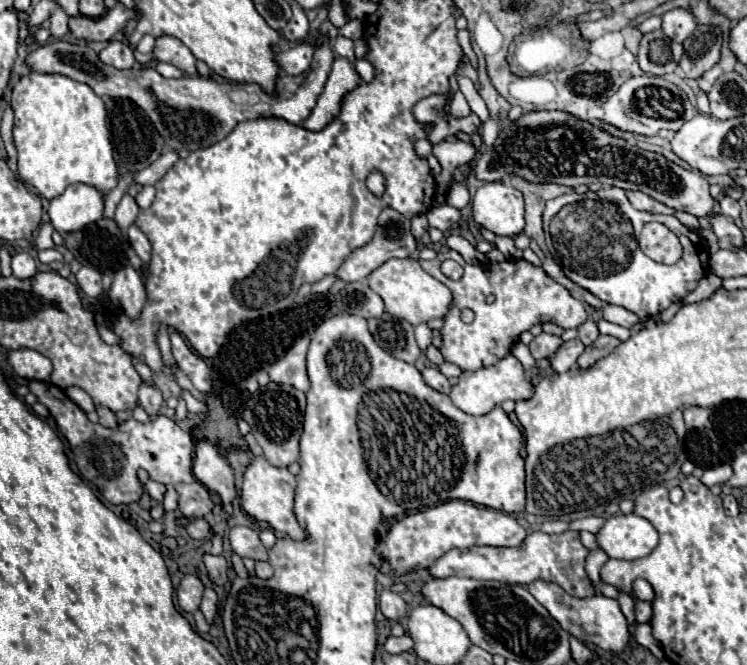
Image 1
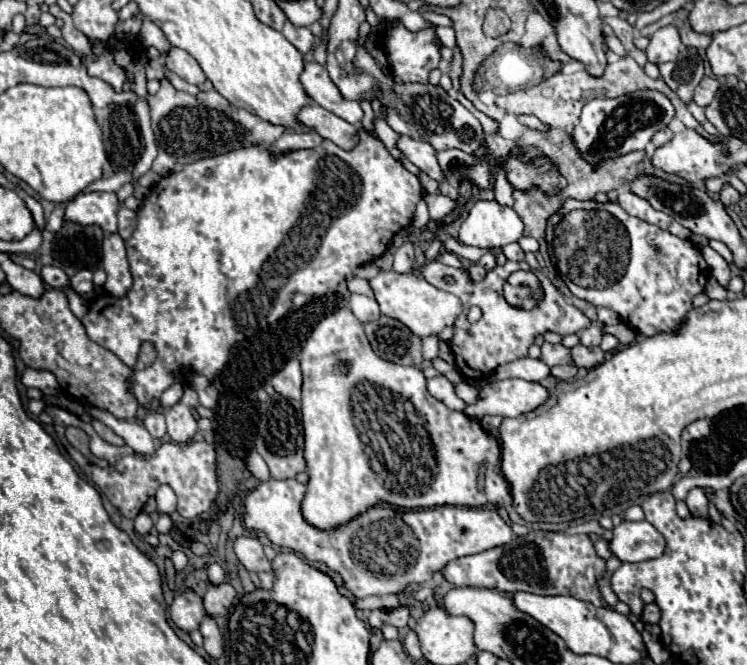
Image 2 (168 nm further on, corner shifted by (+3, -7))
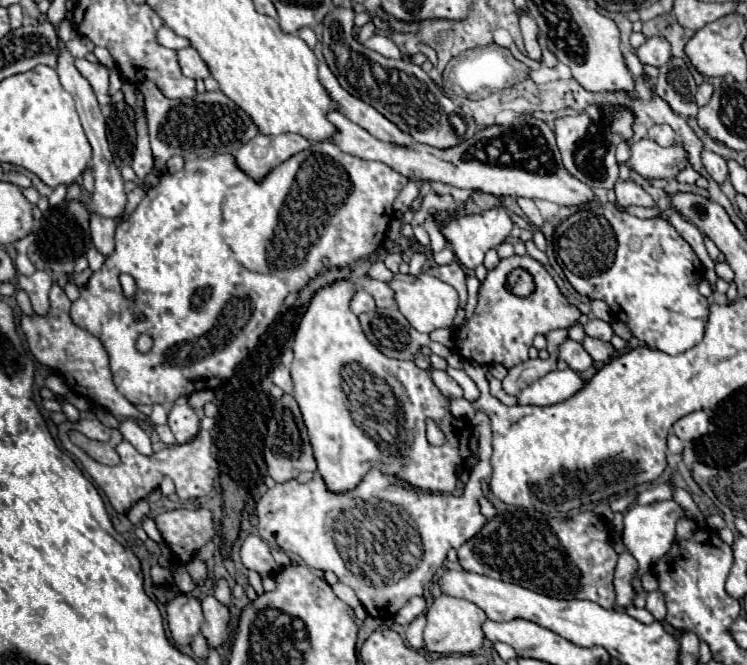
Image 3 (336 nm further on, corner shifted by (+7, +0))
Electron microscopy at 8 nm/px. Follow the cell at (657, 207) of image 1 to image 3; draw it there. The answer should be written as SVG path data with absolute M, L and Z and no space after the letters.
M619 180L615 184L615 196L617 196L617 202L621 206L631 206L631 204L635 204L635 206L655 206L653 198L639 184L635 184L631 180L627 180L627 182Z

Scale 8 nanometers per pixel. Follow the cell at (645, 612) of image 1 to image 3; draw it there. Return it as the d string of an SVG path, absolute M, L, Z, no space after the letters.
M653 590L647 594L647 610L657 618L665 618L665 594L661 590Z

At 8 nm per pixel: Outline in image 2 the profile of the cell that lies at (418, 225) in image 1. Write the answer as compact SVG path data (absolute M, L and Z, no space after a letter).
M405 241L397 251L395 251L395 261L393 261L393 271L397 273L407 273L413 267L415 261L415 245L411 241Z

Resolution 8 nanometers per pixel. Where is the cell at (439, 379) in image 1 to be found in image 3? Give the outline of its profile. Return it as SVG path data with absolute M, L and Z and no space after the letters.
M431 370L431 378L443 396L447 396L447 398L461 398L463 396L461 386L445 370Z

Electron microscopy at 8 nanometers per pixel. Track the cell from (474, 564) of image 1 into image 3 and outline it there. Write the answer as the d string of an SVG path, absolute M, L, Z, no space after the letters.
M511 508L487 520L459 550L459 564L489 578L519 584L537 594L561 600L591 600L603 608L615 606L613 572L619 554L611 546L605 520L587 510L575 518L547 518L537 510Z

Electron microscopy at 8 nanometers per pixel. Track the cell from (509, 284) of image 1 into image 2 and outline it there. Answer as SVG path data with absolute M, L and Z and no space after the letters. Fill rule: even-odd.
M429 261L427 265L423 265L421 269L421 275L431 283L435 285L437 289L443 289L447 293L453 293L461 299L463 303L463 313L457 317L455 321L455 333L453 333L453 339L449 341L449 347L453 351L453 357L455 357L455 367L457 371L465 377L465 379L483 379L487 375L491 375L499 365L503 363L509 363L509 361L515 361L519 357L525 357L527 355L527 349L533 345L533 339L541 333L547 333L547 331L555 331L559 335L569 335L569 333L579 333L581 329L589 327L591 321L587 319L587 315L583 311L579 311L575 305L569 305L565 301L565 297L555 289L555 285L539 271L539 281L543 285L543 291L545 291L545 297L543 301L531 309L531 311L525 311L525 309L515 309L511 307L505 297L503 297L503 283L507 281L507 277L519 269L529 269L529 265L525 261L507 261L503 267L495 267L491 269L483 281L471 281L467 271L465 269L453 269L453 267L447 267L439 261ZM445 275L451 275L455 277L455 283L445 283L443 277ZM473 305L479 305L481 311L483 311L483 317L477 321L477 323L469 323L467 321L467 311L469 307Z

